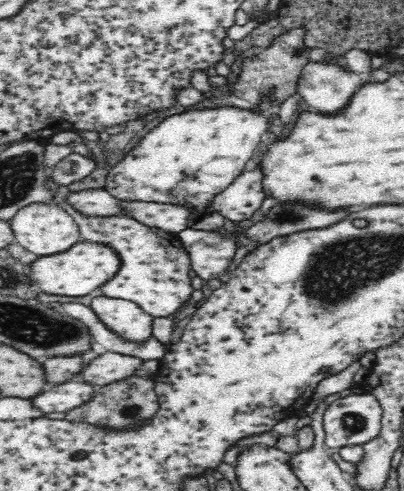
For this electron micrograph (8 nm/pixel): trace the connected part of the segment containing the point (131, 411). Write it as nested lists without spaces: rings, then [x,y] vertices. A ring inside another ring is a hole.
[[[130,376],[126,380],[120,380],[108,386],[98,386],[94,398],[82,408],[68,412],[66,420],[88,422],[88,424],[98,424],[98,426],[108,426],[108,428],[128,428],[128,426],[136,426],[144,422],[146,418],[154,416],[158,410],[160,410],[160,400],[158,400],[156,380]]]

